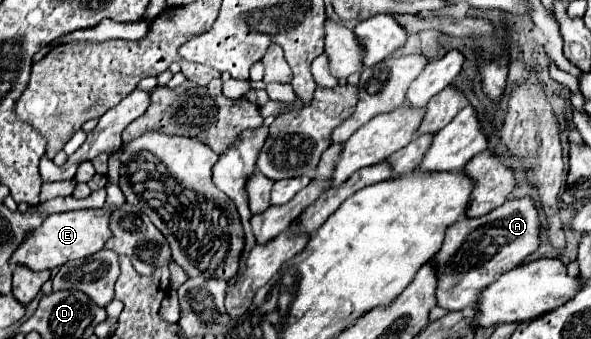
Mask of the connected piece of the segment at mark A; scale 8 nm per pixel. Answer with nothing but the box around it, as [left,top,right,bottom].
[434,197,540,311]

